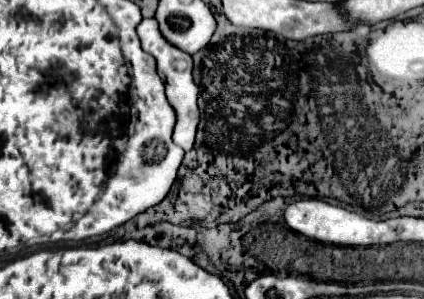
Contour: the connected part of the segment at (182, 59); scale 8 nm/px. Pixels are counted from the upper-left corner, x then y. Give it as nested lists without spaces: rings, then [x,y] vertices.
[[[143,19],[137,27],[137,35],[141,39],[141,47],[143,51],[147,51],[149,55],[155,57],[157,61],[157,73],[165,83],[165,91],[167,91],[167,99],[171,103],[171,107],[177,113],[177,123],[175,123],[175,131],[173,131],[173,141],[183,149],[189,151],[193,147],[195,141],[195,131],[199,125],[199,107],[197,107],[197,95],[199,95],[199,87],[193,81],[193,59],[189,53],[173,47],[169,41],[165,41],[165,37],[159,31],[159,25],[155,19]]]

